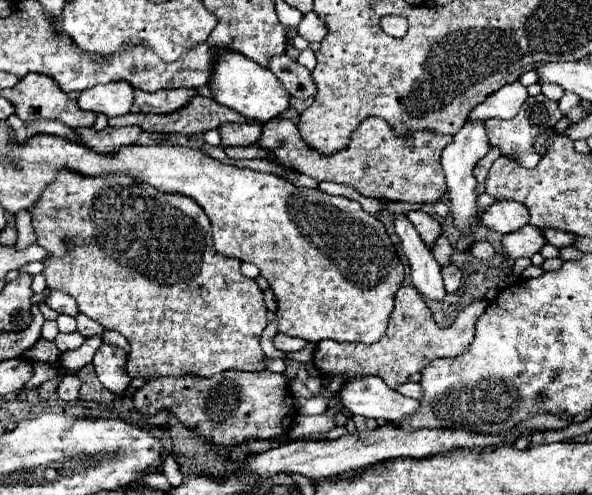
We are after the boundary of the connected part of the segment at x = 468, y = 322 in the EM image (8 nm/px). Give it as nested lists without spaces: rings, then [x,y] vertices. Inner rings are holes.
[[[401,285],[401,289],[397,289],[397,293],[395,293],[395,307],[389,315],[387,333],[377,343],[373,343],[373,345],[347,343],[347,341],[337,343],[333,339],[319,341],[317,349],[313,353],[313,365],[321,375],[343,377],[345,383],[353,381],[353,377],[375,375],[375,377],[381,377],[389,387],[395,389],[397,385],[409,381],[409,377],[413,373],[421,373],[421,369],[425,369],[425,365],[429,365],[429,361],[461,355],[461,351],[465,351],[471,345],[473,333],[475,333],[475,321],[483,315],[487,305],[489,303],[485,299],[475,301],[473,305],[465,307],[457,315],[457,319],[451,327],[441,329],[433,321],[431,311],[429,311],[425,299],[421,297],[421,293],[411,285]]]

